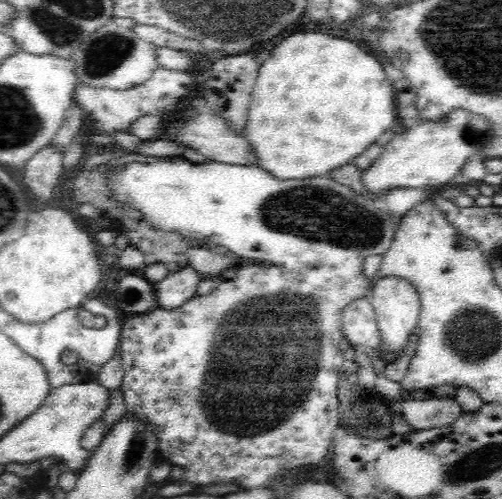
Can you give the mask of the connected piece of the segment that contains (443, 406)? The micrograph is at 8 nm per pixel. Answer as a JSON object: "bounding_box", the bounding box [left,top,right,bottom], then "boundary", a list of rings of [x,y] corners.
{"bounding_box":[389,396,465,430],"boundary":[[[405,396],[401,398],[401,402],[391,404],[389,410],[393,414],[401,414],[403,420],[415,430],[449,426],[465,412],[453,396],[445,396],[445,398],[431,396],[427,400],[415,400],[411,396]]]}

